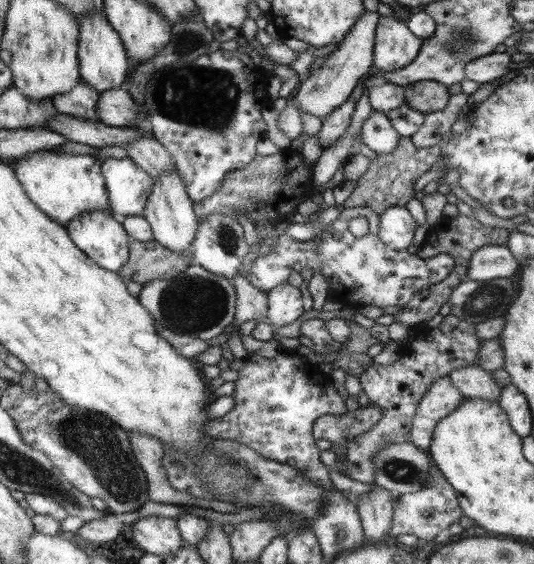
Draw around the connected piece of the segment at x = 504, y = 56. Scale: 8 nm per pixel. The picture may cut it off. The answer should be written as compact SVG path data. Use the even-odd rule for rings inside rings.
M494 52L469 62L465 68L466 78L474 80L478 84L498 80L509 72L512 62L512 57L508 53Z

